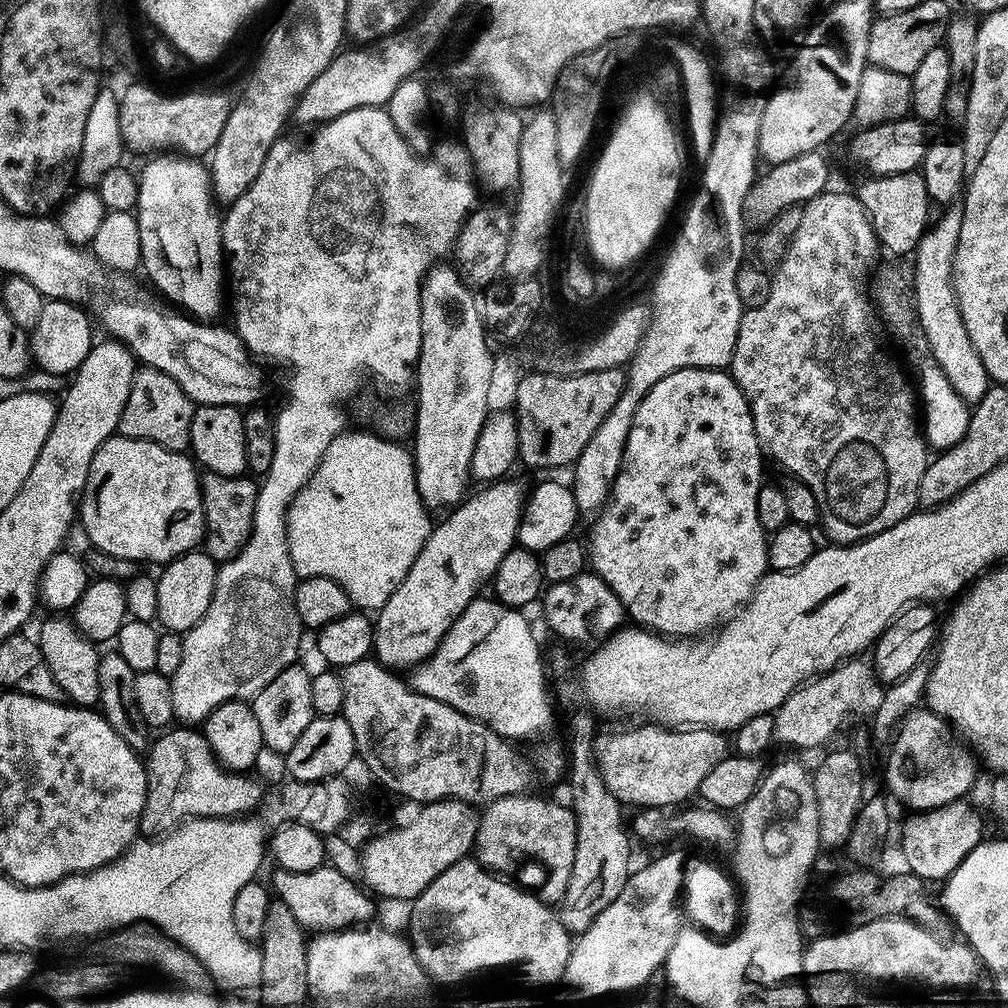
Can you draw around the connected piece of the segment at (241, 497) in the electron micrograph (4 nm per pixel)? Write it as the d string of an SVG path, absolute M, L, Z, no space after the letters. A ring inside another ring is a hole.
M205 471L200 476L200 493L204 503L206 529L202 548L208 553L209 558L217 562L233 560L246 546L252 533L257 491L257 481L247 475L223 476Z

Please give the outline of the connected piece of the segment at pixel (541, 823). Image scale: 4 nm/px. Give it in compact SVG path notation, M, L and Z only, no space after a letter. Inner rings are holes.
M533 794L498 798L480 812L474 859L496 874L523 860L537 860L548 868L548 877L538 889L538 895L549 906L559 905L570 882L570 866L574 866L576 845L576 814L567 803L555 804Z

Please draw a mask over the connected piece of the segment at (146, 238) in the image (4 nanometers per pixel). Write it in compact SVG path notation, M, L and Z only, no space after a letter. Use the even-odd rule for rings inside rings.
M156 154L144 164L144 169L138 172L139 184L137 186L137 204L134 209L134 215L138 222L138 230L142 238L142 272L152 279L152 284L164 296L169 296L176 304L181 304L185 313L199 318L201 321L208 322L220 312L220 299L226 296L226 257L224 255L224 240L220 236L220 226L222 223L221 213L216 213L217 205L214 203L212 195L212 182L210 172L207 167L204 168L199 159L189 158L183 154Z

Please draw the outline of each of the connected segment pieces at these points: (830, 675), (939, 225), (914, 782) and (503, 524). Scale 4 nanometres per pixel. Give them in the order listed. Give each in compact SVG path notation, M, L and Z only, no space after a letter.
M853 658L836 665L831 671L821 673L817 677L811 677L795 691L787 696L786 702L776 709L774 717L773 741L779 745L800 746L802 748L816 748L832 739L850 720L863 698L866 688L872 680L871 665L862 658Z
M957 202L943 209L940 217L933 219L916 244L911 257L910 295L916 314L918 332L924 335L928 343L927 355L942 370L950 382L950 386L964 399L964 403L975 406L990 387L990 377L986 366L982 366L982 358L978 358L978 350L974 350L974 342L966 334L966 324L962 322L962 312L958 310L958 298L954 294L952 267L954 254L958 250L958 234L962 234L962 218L964 205Z
M921 706L916 709L915 712L909 714L905 720L902 721L899 728L896 729L890 743L887 745L888 748L888 761L884 764L884 780L888 783L888 788L892 791L891 799L893 801L901 800L902 803L905 804L906 807L912 808L908 810L915 810L916 812L929 812L931 808L941 808L942 806L946 806L947 804L955 804L957 802L963 801L965 799L964 796L968 791L971 790L972 787L976 784L976 764L978 768L978 760L974 755L973 749L969 747L967 743L957 733L954 731L951 724L948 721L943 720L941 716L938 714L934 714L933 712L929 712L927 707Z
M504 478L499 482L489 483L481 492L476 492L467 497L463 502L457 504L447 513L448 516L444 521L437 523L433 527L432 532L426 538L426 542L422 546L422 550L418 554L418 558L414 558L414 566L410 566L410 570L406 574L406 578L400 585L394 590L394 594L390 594L390 598L382 605L382 607L375 613L374 625L375 625L375 645L374 656L379 660L385 668L391 668L393 670L401 670L400 668L411 669L413 666L419 666L424 663L425 660L429 660L433 654L436 653L436 648L442 642L442 638L450 630L450 626L454 626L454 622L461 614L466 610L466 606L470 606L473 600L477 599L481 595L480 587L483 584L487 585L495 576L498 570L498 562L502 562L502 558L506 558L506 554L511 548L517 547L518 537L520 534L520 522L524 518L524 506L526 503L526 492L523 492L516 484L511 484L511 479Z

